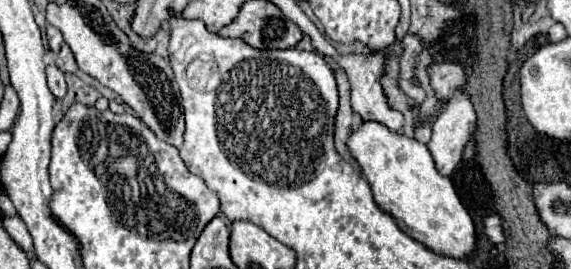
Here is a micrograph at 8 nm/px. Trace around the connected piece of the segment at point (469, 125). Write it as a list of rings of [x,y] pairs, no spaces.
[[[456,92],[448,108],[432,126],[432,138],[428,148],[442,176],[450,176],[462,160],[464,144],[476,130],[476,112],[466,92]]]

